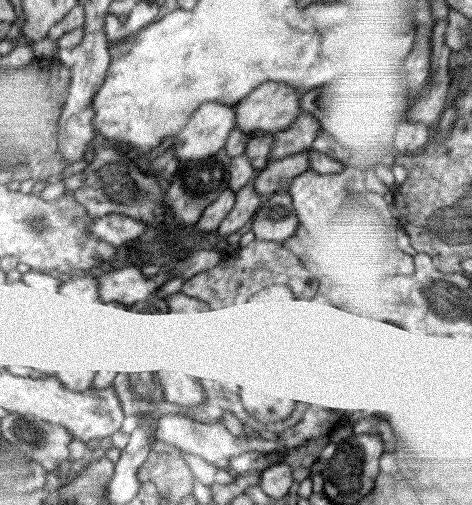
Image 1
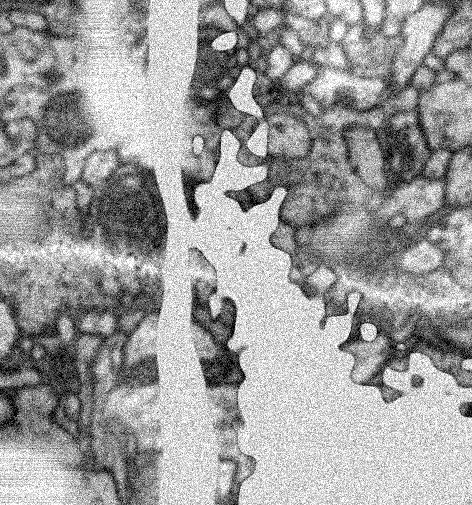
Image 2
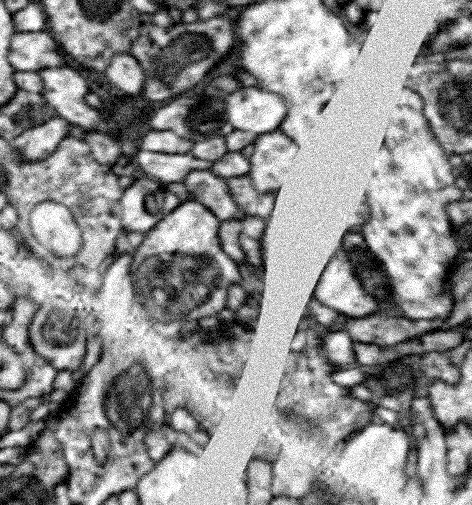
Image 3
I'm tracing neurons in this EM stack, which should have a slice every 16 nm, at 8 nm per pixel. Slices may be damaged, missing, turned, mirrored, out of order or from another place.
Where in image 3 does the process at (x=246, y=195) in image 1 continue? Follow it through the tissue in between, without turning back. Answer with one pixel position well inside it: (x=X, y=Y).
(x=173, y=169)

